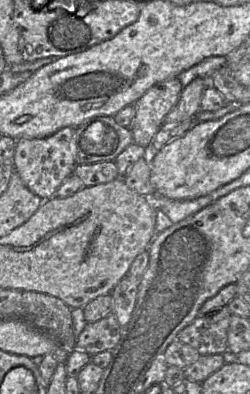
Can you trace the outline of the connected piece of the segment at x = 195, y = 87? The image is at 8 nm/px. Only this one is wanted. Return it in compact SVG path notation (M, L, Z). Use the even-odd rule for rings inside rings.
M195 78L187 86L183 87L177 104L164 120L165 124L194 119L201 110L202 94L208 85L209 80Z

